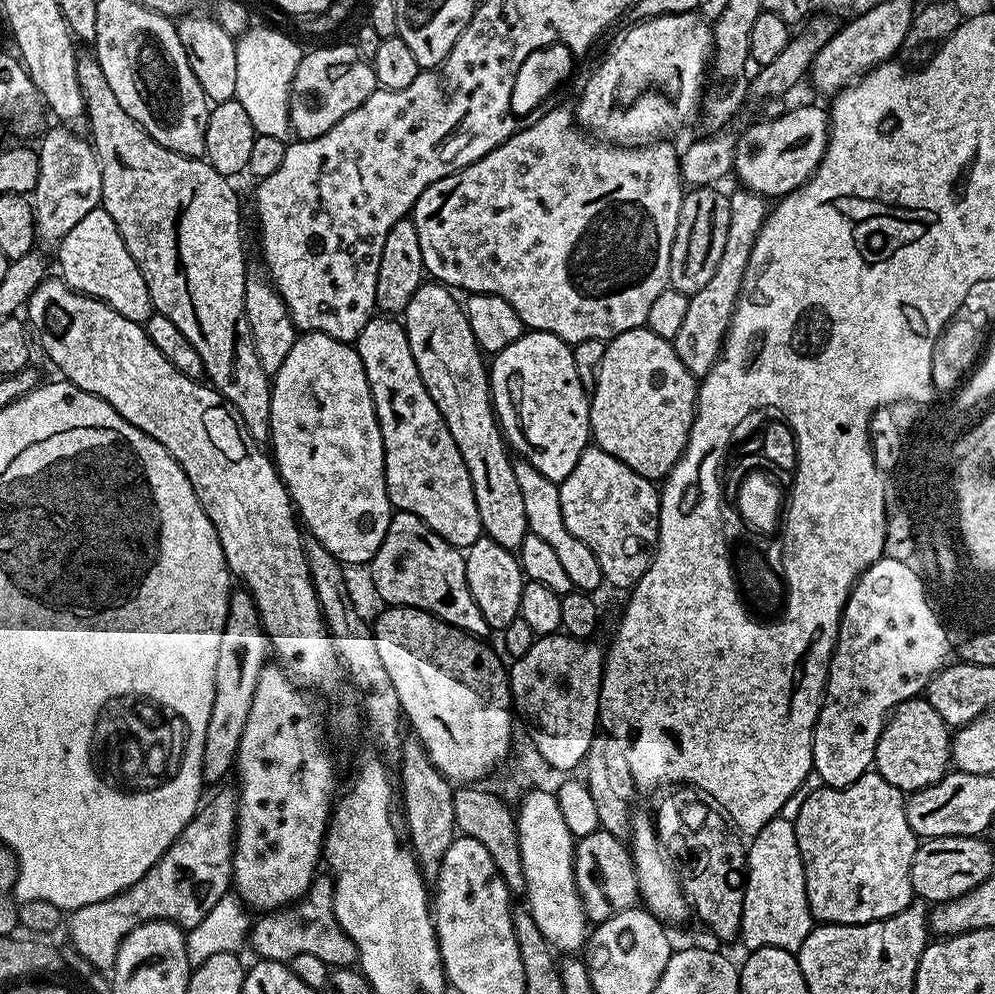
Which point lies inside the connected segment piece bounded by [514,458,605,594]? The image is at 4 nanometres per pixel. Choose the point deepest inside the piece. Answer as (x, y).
(541, 495)

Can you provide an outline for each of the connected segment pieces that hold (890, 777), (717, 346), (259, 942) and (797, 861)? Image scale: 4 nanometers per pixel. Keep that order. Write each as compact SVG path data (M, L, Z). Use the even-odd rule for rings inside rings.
M926 698L907 700L892 709L878 738L875 771L879 772L890 786L899 788L905 794L917 792L944 777L950 768L952 736L950 725L930 706Z
M739 190L728 196L730 202L730 230L726 230L726 247L722 249L722 258L718 261L718 270L714 270L714 278L689 296L686 315L682 326L672 341L672 349L682 358L682 366L690 370L697 378L704 377L715 366L724 348L724 336L732 322L732 312L736 308L736 299L740 297L740 288L744 285L744 275L750 262L750 254L758 234L762 230L770 211L765 197L757 192Z
M317 875L308 891L295 904L277 908L274 912L261 915L259 919L250 928L250 948L252 944L260 960L291 962L298 954L314 954L333 969L346 968L357 963L354 942L342 930L336 917L334 880L331 875Z
M784 819L766 822L766 826L751 837L752 845L749 843L746 848L744 909L739 939L744 940L745 949L748 950L781 948L795 954L814 927L796 826L791 819Z

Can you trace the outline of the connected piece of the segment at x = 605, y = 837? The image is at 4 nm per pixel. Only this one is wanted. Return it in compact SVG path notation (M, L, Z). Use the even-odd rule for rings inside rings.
M603 830L579 837L576 840L574 866L576 889L580 891L580 900L589 921L599 922L610 918L615 912L637 907L636 871L629 845L621 837Z

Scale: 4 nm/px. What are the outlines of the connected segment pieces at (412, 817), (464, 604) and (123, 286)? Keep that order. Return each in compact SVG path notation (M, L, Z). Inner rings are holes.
M408 738L403 741L398 770L400 770L398 792L399 795L400 792L404 795L404 820L408 823L409 838L407 836L407 839L410 841L412 851L416 854L417 862L420 863L420 872L425 881L435 882L440 877L442 858L446 858L446 850L450 850L453 840L458 835L456 819L454 818L454 798L452 797L454 788L450 781L436 769L434 762L430 762L426 750L415 738Z
M393 511L392 521L386 530L382 546L370 562L372 584L388 606L421 608L439 620L444 620L471 636L481 638L489 635L490 629L478 602L470 594L466 582L465 553L442 539L422 518L409 512Z
M103 206L81 216L74 230L59 241L58 247L59 275L69 288L110 305L118 310L118 314L122 314L122 318L130 318L141 326L147 325L149 318L154 315L154 309L142 270L138 270L130 250L126 250L126 242L122 242L122 234L118 234L118 226L114 226L114 218L106 214Z

